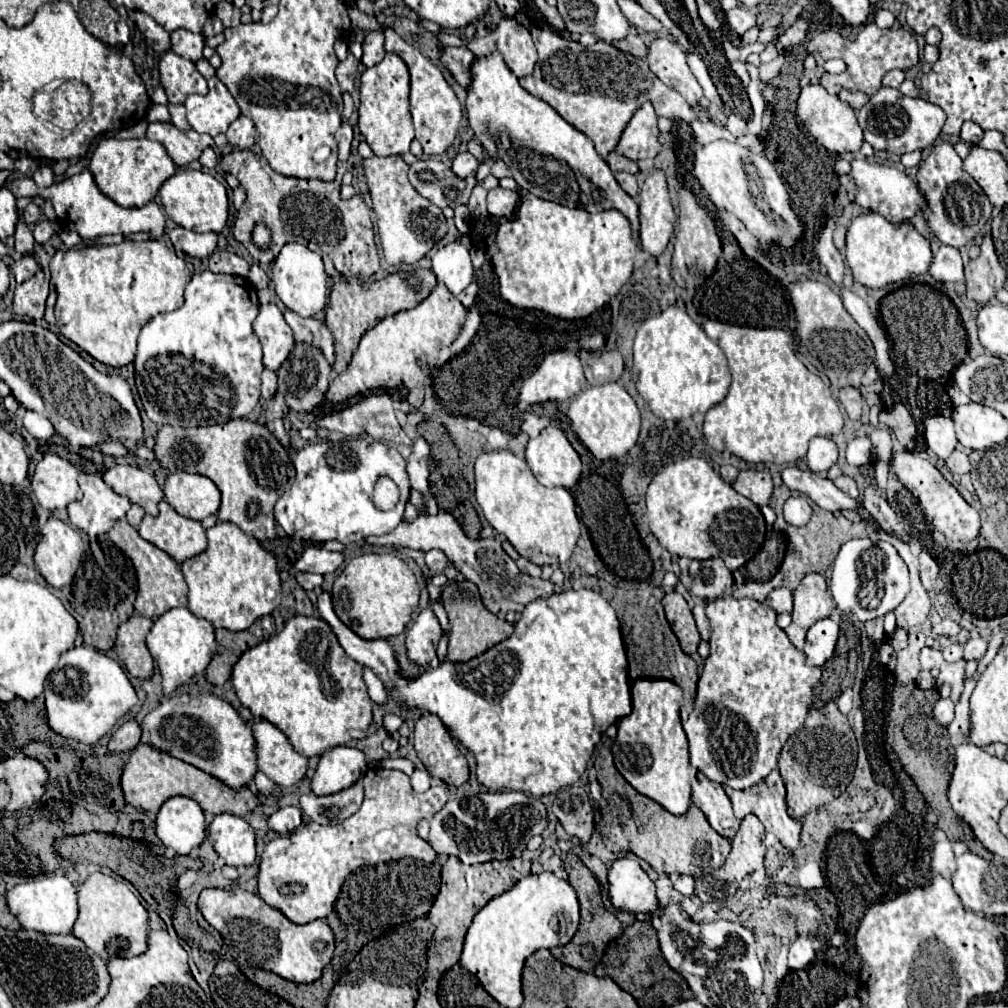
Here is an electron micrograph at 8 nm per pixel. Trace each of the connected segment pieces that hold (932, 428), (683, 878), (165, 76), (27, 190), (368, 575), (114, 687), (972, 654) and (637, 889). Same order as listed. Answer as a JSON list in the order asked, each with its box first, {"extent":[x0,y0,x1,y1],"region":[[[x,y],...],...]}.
[{"extent":[924,413,958,461],"region":[[[926,413],[924,427],[926,427],[924,437],[926,437],[928,447],[942,461],[946,461],[958,445],[958,439],[956,439],[956,433],[954,433],[954,421],[948,419],[948,417],[942,417],[942,415]]]},{"extent":[670,873,694,897],"region":[[[672,873],[672,875],[670,875],[670,879],[672,879],[674,889],[676,889],[676,891],[680,891],[682,895],[688,895],[688,897],[690,897],[690,895],[694,893],[694,877]]]},{"extent":[160,51,208,103],"region":[[[172,51],[160,59],[160,85],[170,103],[184,103],[192,93],[208,93],[206,79],[196,71],[196,65]]]},{"extent":[8,167,166,241],"region":[[[84,167],[80,173],[76,173],[76,175],[68,177],[66,181],[56,183],[56,185],[50,185],[50,187],[44,187],[44,189],[40,189],[40,187],[38,187],[32,179],[28,179],[28,177],[14,179],[12,183],[8,183],[8,189],[10,189],[16,197],[40,197],[40,195],[44,195],[44,199],[50,199],[50,201],[52,201],[52,205],[54,205],[54,209],[56,209],[58,223],[60,223],[64,229],[66,229],[66,225],[68,225],[68,229],[76,231],[84,241],[88,241],[88,239],[96,239],[96,237],[102,237],[102,235],[150,233],[150,237],[152,237],[152,239],[160,239],[160,237],[164,235],[166,217],[164,217],[164,213],[160,211],[160,207],[158,207],[154,201],[146,203],[144,207],[120,207],[118,203],[114,203],[110,197],[106,197],[106,195],[98,189],[98,185],[96,185],[96,181],[94,181],[94,177],[92,177],[90,169],[86,169],[86,167]]]},{"extent":[332,553,418,639],"region":[[[368,553],[354,557],[332,587],[336,615],[346,627],[364,639],[388,639],[400,635],[418,607],[418,583],[412,569],[396,555]]]},{"extent":[44,647,138,745],"region":[[[72,647],[62,653],[56,669],[44,683],[48,725],[66,739],[86,745],[98,743],[130,711],[138,697],[124,669],[94,647]]]},{"extent":[964,637,988,659],"region":[[[972,637],[968,639],[966,647],[964,647],[964,659],[982,659],[982,655],[986,653],[988,649],[988,641],[982,639],[982,637]]]},{"extent":[608,859,658,915],"region":[[[616,859],[608,867],[610,901],[616,909],[646,915],[658,909],[656,885],[634,859]]]}]

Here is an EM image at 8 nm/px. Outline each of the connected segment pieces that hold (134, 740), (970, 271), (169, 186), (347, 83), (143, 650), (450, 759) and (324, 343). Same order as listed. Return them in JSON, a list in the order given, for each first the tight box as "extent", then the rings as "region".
[{"extent":[108,719,142,753],"region":[[[130,719],[130,721],[122,723],[114,731],[114,735],[110,737],[110,743],[108,743],[110,751],[122,753],[122,751],[134,749],[140,743],[140,733],[142,733],[142,729],[140,729],[140,723],[136,719]]]},{"extent":[966,235,1006,305],"region":[[[984,235],[980,249],[982,253],[966,267],[966,295],[968,299],[974,299],[984,305],[994,299],[996,289],[1004,287],[1006,271],[996,257],[992,235]]]},{"extent":[160,169,228,233],"region":[[[178,169],[172,177],[168,177],[160,187],[160,199],[166,215],[180,227],[192,229],[198,233],[220,233],[228,221],[228,197],[226,187],[216,181],[210,173],[194,171],[194,169]]]},{"extent":[336,51,358,93],"region":[[[348,51],[348,57],[344,61],[340,61],[336,68],[336,79],[342,91],[352,93],[356,89],[354,81],[356,81],[356,71],[358,71],[358,61],[354,59],[354,55]]]},{"extent":[114,613,154,679],"region":[[[134,613],[118,629],[118,639],[114,649],[118,653],[118,659],[128,669],[128,673],[136,679],[150,679],[154,671],[154,659],[146,647],[146,635],[150,627],[152,621],[148,617]]]},{"extent":[414,713,468,785],"region":[[[422,713],[414,727],[414,749],[432,777],[448,785],[462,785],[468,781],[466,757],[454,745],[448,729],[438,715]]]},{"extent":[284,311,334,363],"region":[[[286,311],[284,319],[292,327],[296,341],[304,341],[314,347],[320,347],[324,357],[328,359],[328,363],[334,363],[334,341],[324,323],[320,323],[316,319],[304,319],[304,317],[296,315],[294,311]]]}]

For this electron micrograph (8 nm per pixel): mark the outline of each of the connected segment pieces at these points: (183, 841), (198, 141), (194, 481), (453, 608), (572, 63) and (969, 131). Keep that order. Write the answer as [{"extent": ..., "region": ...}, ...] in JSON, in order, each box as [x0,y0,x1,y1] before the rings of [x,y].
[{"extent":[156,797,206,855],"region":[[[170,797],[158,811],[156,835],[176,855],[188,855],[206,837],[206,823],[200,805],[190,797]]]},{"extent":[146,123,214,167],"region":[[[150,123],[146,129],[146,137],[162,143],[178,167],[200,159],[202,151],[214,145],[210,135],[196,133],[192,129],[182,131],[172,123]]]},{"extent":[164,471,220,521],"region":[[[184,471],[166,479],[164,499],[182,517],[198,521],[214,515],[220,507],[218,487],[204,475],[190,475]]]},{"extent":[442,579,514,663],"region":[[[466,579],[450,581],[448,585],[444,585],[442,605],[444,605],[448,619],[450,619],[450,639],[448,639],[448,659],[450,661],[456,661],[456,663],[470,661],[472,657],[478,657],[480,653],[488,651],[492,645],[508,639],[514,631],[514,627],[508,621],[490,613],[482,605],[476,585],[466,581]]]},{"extent":[520,27,700,157],"region":[[[532,27],[532,39],[534,39],[534,45],[538,49],[538,63],[534,67],[534,73],[526,75],[520,79],[520,85],[536,95],[538,99],[546,101],[548,105],[552,105],[570,125],[574,125],[578,131],[582,131],[584,135],[588,135],[592,141],[594,141],[594,147],[596,151],[606,157],[610,151],[614,151],[618,139],[620,139],[620,133],[622,129],[626,127],[626,123],[630,121],[632,113],[644,103],[644,101],[650,101],[656,109],[656,113],[660,117],[670,117],[670,119],[682,119],[686,123],[692,123],[692,121],[698,121],[700,117],[700,107],[690,107],[686,103],[686,99],[676,93],[672,87],[666,87],[650,69],[648,69],[648,63],[642,61],[642,59],[636,59],[634,55],[628,55],[628,53],[622,53],[618,51],[616,47],[612,47],[610,43],[604,43],[604,69],[600,67],[602,63],[602,57],[596,49],[592,47],[582,47],[578,41],[572,41],[572,39],[564,39],[560,35],[556,35],[552,29],[538,29],[538,27]]]},{"extent":[960,121,984,145],"region":[[[966,121],[966,123],[962,125],[960,137],[962,137],[962,141],[964,141],[964,143],[968,143],[968,145],[976,145],[976,143],[982,139],[982,133],[984,133],[984,131],[982,131],[976,123]]]}]

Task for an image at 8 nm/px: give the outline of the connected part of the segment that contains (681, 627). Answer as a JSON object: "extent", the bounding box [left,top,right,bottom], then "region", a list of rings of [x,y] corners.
{"extent":[662,591,700,655],"region":[[[672,591],[672,593],[664,595],[662,603],[664,603],[666,619],[672,627],[672,631],[676,633],[682,651],[688,655],[696,653],[698,643],[700,643],[700,633],[696,629],[696,623],[694,623],[694,617],[692,617],[692,611],[690,611],[686,599],[680,593]]]}

